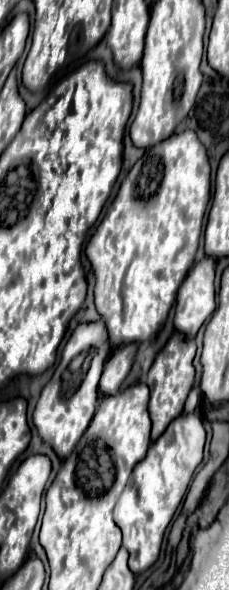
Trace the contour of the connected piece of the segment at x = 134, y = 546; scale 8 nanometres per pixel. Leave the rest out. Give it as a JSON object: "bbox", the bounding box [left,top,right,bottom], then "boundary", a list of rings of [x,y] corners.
{"bbox":[115,414,205,574],"boundary":[[[181,414],[175,418],[163,436],[149,446],[147,456],[135,466],[117,506],[115,524],[123,532],[123,546],[129,552],[129,568],[133,574],[141,574],[151,568],[161,552],[163,536],[177,512],[197,466],[203,462],[205,428],[197,414]]]}

